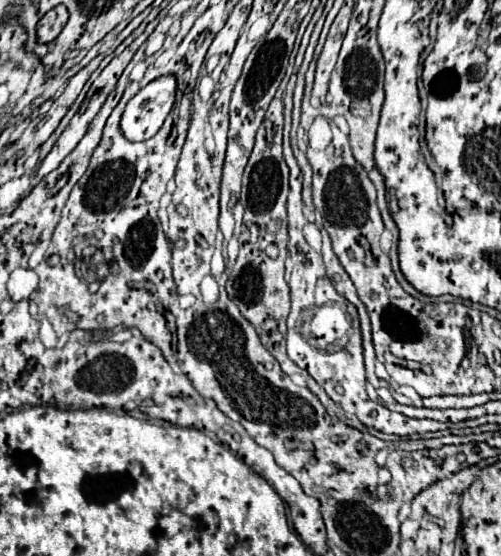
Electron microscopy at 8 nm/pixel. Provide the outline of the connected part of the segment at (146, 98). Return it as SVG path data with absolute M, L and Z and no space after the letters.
M163 75L145 85L125 107L121 117L123 135L129 141L151 139L163 125L175 103L175 75Z

